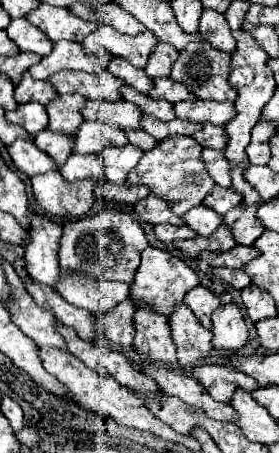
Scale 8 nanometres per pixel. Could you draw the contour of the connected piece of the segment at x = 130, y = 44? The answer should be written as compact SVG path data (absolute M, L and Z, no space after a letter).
M99 25L83 39L81 45L85 53L97 53L97 47L103 47L111 55L123 57L135 67L145 67L151 49L157 45L157 39L151 31L143 31L139 35L123 35L111 25Z

